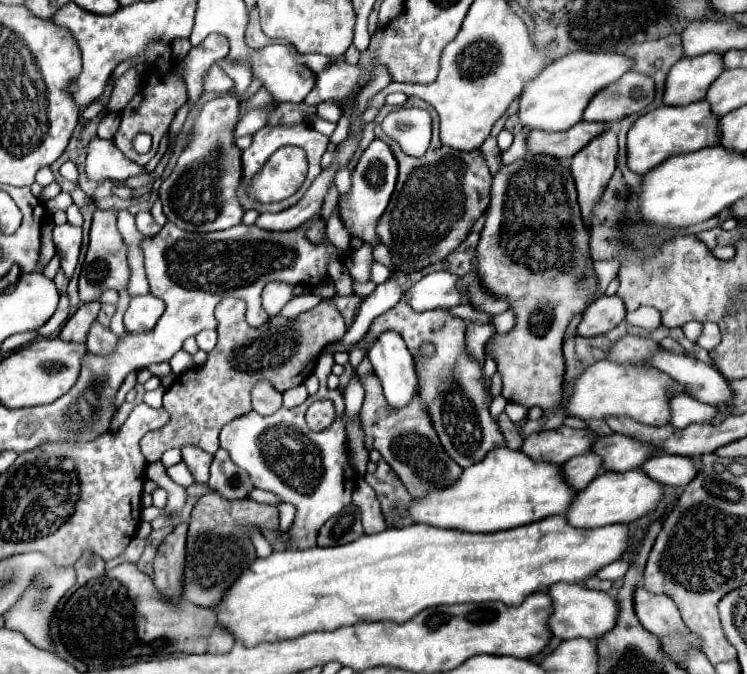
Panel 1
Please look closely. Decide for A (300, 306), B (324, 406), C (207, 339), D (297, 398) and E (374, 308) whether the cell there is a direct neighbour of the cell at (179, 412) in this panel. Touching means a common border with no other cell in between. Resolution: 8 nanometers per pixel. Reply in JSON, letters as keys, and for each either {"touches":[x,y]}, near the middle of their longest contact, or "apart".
{"A":{"touches":[301,313]},"B":"apart","C":{"touches":[216,342]},"D":{"touches":[292,387]},"E":{"touches":[342,336]}}

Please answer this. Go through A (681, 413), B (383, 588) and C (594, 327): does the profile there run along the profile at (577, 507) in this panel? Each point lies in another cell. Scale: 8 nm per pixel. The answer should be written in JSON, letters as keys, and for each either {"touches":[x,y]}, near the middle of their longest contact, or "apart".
{"A":"apart","B":{"touches":[593,527]},"C":"apart"}

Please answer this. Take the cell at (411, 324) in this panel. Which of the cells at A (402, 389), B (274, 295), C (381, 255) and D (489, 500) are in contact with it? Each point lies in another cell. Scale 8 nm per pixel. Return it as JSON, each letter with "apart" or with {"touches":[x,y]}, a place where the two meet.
{"A":{"touches":[407,348]},"B":"apart","C":"apart","D":{"touches":[484,456]}}

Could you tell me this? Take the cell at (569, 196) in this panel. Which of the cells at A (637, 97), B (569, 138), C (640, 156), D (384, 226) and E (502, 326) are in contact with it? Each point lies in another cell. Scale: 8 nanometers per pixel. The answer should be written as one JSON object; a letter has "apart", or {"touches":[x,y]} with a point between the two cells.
{"A":"apart","B":{"touches":[547,153]},"C":"apart","D":{"touches":[489,196]},"E":{"touches":[514,324]}}

